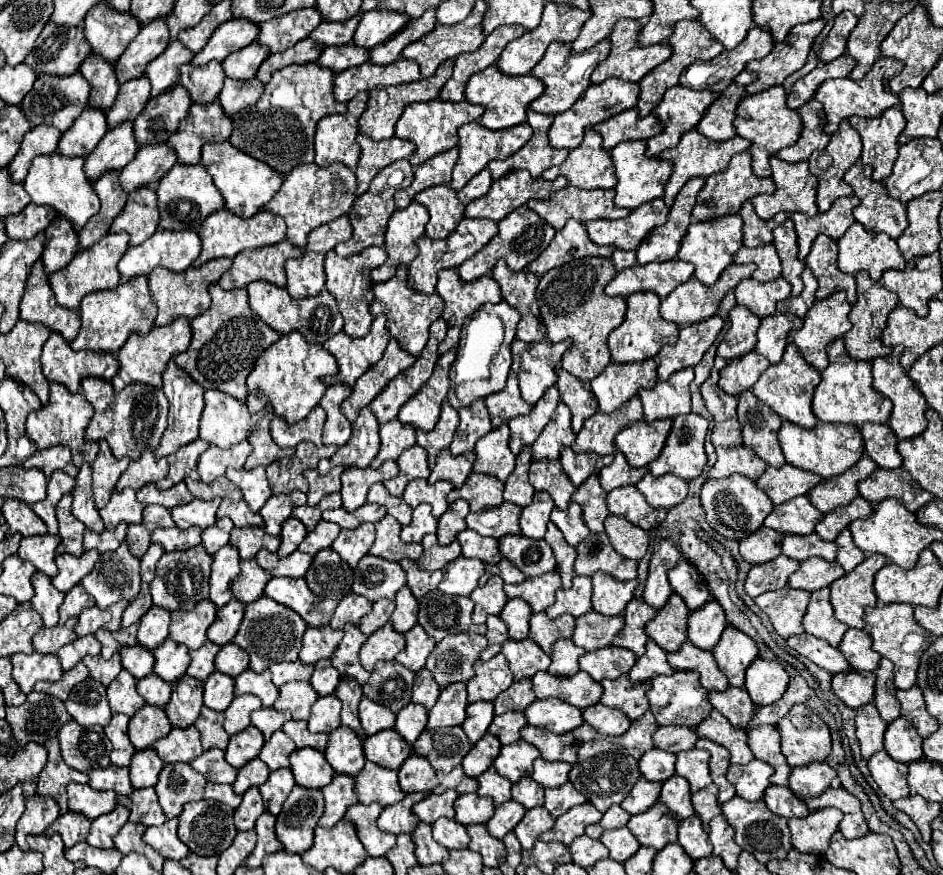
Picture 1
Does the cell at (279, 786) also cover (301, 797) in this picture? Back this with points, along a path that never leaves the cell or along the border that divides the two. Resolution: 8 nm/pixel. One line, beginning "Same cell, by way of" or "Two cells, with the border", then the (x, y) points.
Two cells, with the border (276, 817), (281, 812), (282, 804), (290, 795), (292, 788), (296, 785)

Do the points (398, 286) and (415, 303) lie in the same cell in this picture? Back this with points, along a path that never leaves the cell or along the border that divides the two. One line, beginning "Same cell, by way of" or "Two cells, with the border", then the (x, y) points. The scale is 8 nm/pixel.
Same cell, by way of (401, 300)

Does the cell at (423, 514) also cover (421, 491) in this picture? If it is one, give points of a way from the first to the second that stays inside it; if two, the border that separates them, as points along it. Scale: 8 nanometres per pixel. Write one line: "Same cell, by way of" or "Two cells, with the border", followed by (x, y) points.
Two cells, with the border (413, 509), (417, 508), (420, 504), (428, 503), (432, 507), (432, 514), (438, 519)

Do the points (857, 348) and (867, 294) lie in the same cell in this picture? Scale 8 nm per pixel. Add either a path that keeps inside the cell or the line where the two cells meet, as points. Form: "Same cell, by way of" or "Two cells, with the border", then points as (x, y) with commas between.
Same cell, by way of (863, 323), (871, 306)

